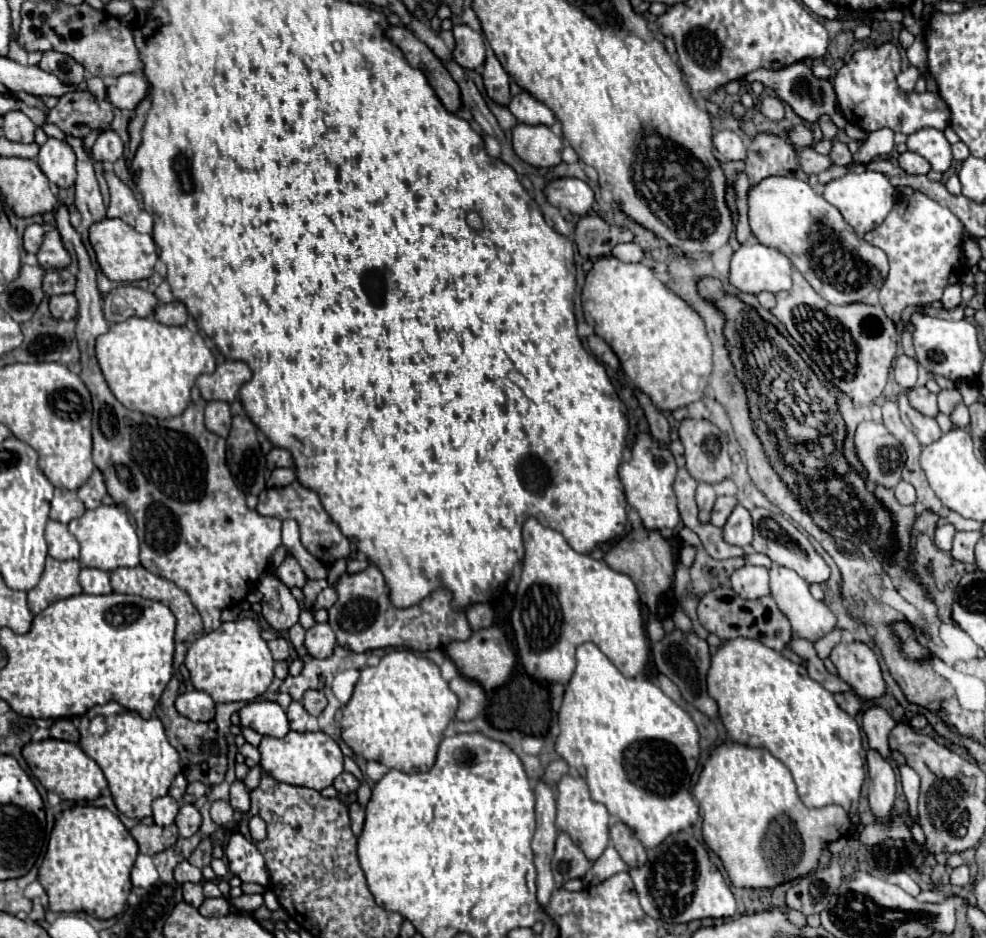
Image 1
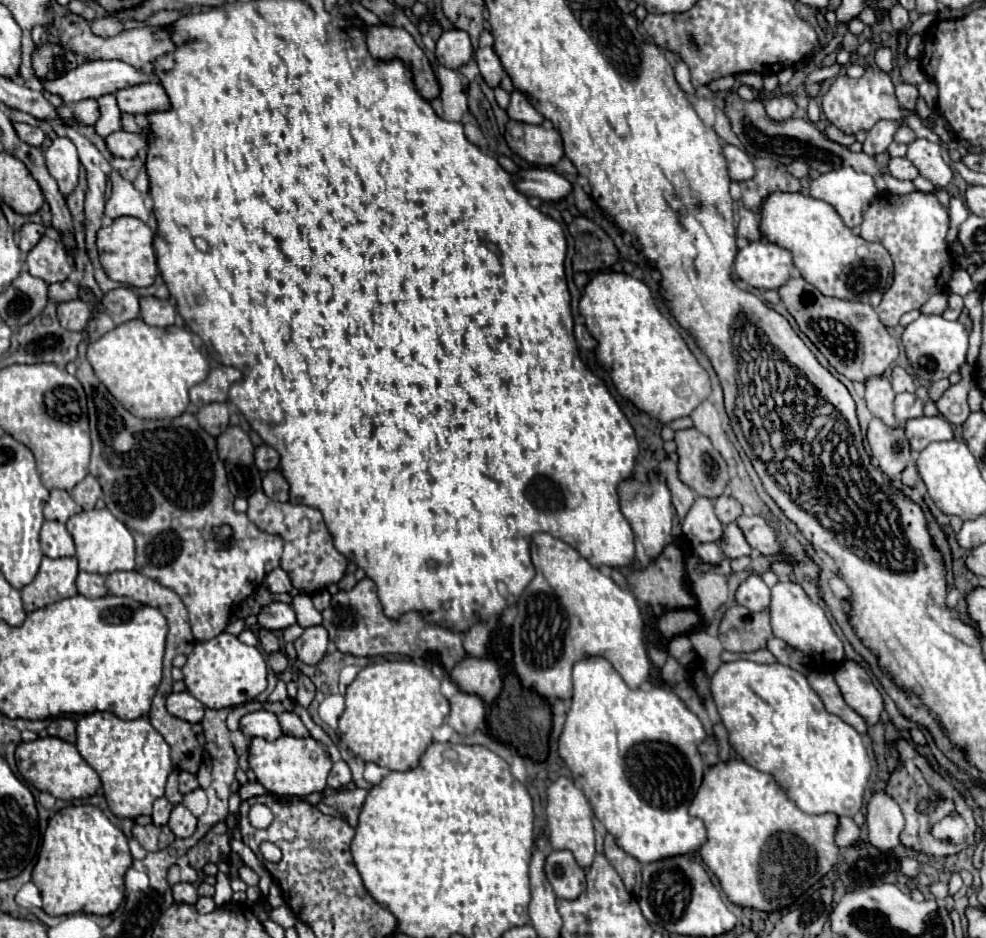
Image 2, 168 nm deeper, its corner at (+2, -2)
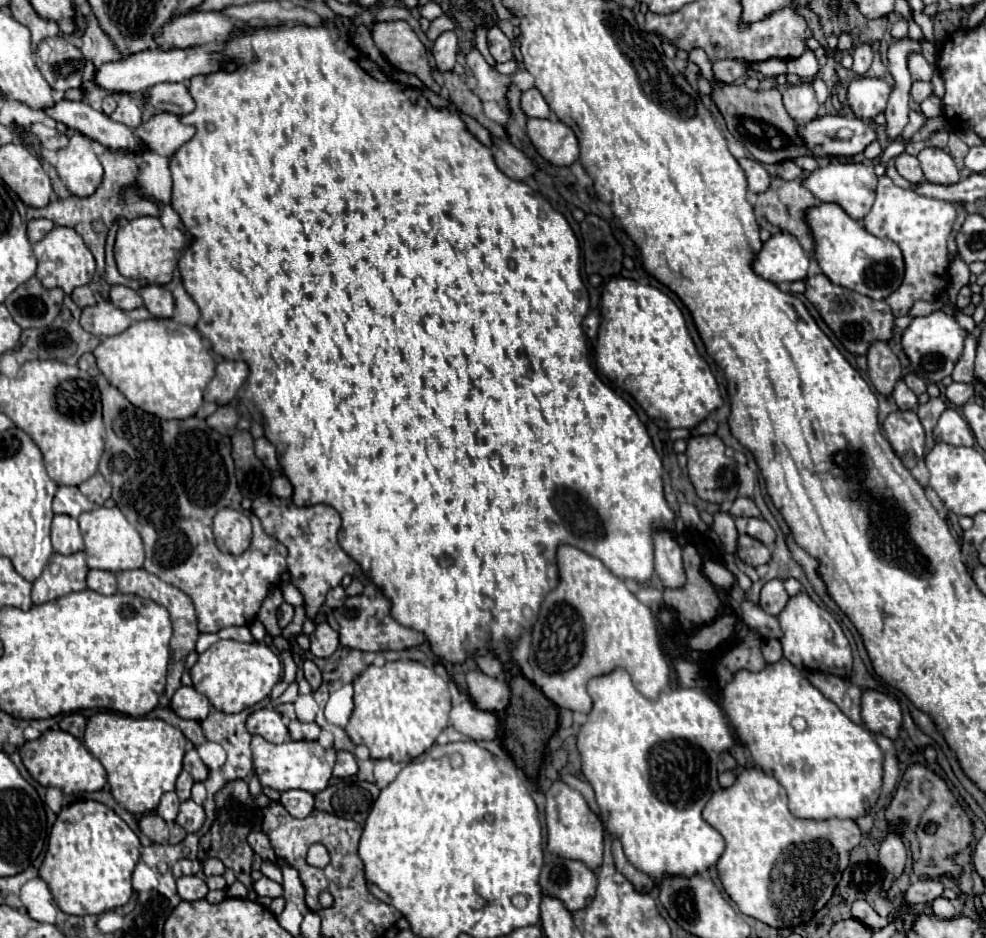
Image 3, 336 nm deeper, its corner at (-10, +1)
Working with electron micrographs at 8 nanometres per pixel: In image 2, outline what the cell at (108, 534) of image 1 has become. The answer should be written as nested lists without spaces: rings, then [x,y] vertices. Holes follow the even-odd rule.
[[[108,508],[104,510],[84,510],[76,516],[72,516],[66,522],[68,532],[74,538],[76,544],[76,558],[78,566],[84,572],[96,572],[96,574],[110,574],[116,570],[134,570],[134,538],[130,530],[116,520]]]

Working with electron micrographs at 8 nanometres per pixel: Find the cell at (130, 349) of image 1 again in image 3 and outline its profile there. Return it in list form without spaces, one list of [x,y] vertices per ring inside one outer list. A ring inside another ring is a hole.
[[[146,319],[126,331],[106,337],[94,349],[102,375],[116,385],[132,405],[160,419],[184,419],[196,415],[206,383],[214,377],[216,363],[206,351],[198,329],[172,319]]]

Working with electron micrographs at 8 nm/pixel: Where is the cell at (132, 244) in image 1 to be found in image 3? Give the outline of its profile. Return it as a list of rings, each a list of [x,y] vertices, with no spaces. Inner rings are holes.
[[[136,217],[118,227],[114,257],[120,273],[128,279],[136,279],[140,283],[156,283],[166,285],[172,279],[172,269],[176,267],[176,257],[186,247],[186,237],[180,229],[166,231],[158,217]]]

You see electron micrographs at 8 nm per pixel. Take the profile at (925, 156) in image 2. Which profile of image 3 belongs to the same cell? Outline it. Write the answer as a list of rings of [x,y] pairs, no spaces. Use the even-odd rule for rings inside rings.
[[[924,147],[918,155],[918,161],[924,171],[924,179],[930,183],[940,183],[940,185],[952,185],[960,181],[958,167],[952,159],[952,155],[944,149],[938,147]]]

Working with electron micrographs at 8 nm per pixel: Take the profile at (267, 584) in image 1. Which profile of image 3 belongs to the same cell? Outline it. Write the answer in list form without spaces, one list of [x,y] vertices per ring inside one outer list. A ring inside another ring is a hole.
[[[282,603],[280,609],[278,609],[278,623],[280,623],[280,627],[284,629],[292,621],[292,617],[294,617],[294,607],[290,603]]]

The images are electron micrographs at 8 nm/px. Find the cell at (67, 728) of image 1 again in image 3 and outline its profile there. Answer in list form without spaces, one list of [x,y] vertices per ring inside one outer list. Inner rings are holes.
[[[68,713],[60,721],[60,729],[82,741],[84,739],[84,729],[86,729],[86,719],[80,713]]]

